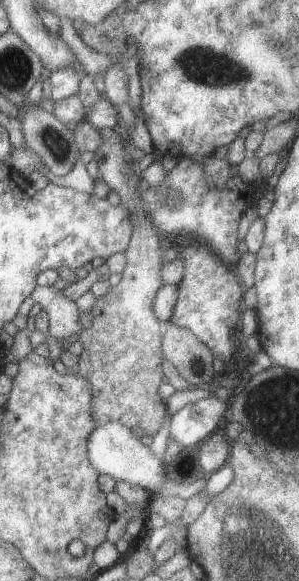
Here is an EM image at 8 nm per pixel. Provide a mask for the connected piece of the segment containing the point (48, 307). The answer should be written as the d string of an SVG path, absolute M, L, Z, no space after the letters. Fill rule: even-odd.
M37 285L30 297L48 315L48 335L63 340L83 330L79 316L80 307L76 300L67 297L62 290L53 286Z

